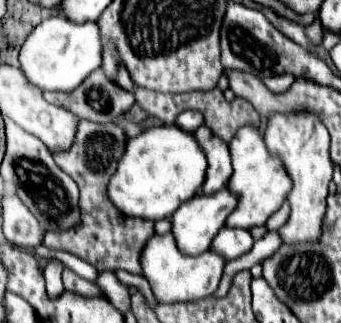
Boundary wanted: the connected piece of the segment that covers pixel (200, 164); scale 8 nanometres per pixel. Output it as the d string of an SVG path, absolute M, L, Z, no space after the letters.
M177 125L149 127L141 135L127 141L117 173L109 181L109 199L125 215L151 221L165 219L171 217L181 203L201 191L205 169L205 151L197 145L193 133L181 131Z

